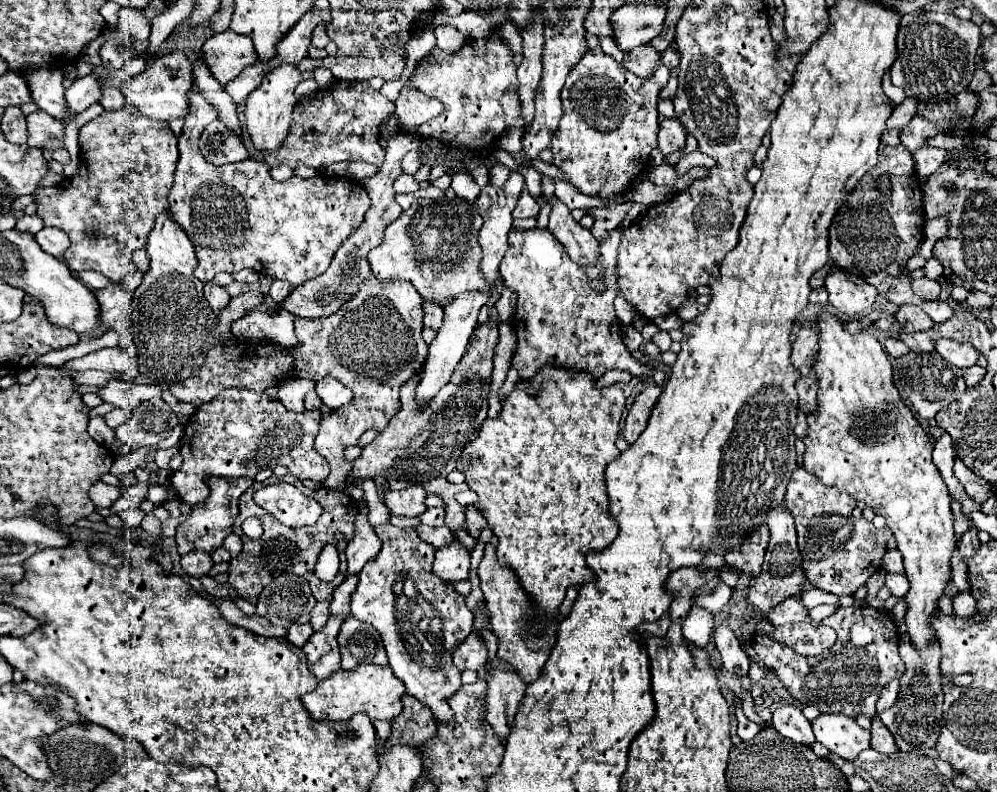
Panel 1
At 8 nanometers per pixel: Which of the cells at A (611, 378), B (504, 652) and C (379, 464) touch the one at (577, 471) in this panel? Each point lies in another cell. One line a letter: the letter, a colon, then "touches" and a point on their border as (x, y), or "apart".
A: touches (604, 387)
B: touches (518, 582)
C: touches (469, 442)

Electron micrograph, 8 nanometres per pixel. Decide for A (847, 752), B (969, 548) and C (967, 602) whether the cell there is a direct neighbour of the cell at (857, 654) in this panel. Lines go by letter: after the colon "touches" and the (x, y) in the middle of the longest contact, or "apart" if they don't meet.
A: touches (839, 713)
B: apart
C: apart

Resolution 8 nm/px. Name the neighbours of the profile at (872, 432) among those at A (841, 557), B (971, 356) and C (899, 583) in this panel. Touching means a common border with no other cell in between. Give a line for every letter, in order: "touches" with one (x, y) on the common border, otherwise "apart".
A: touches (828, 485)
B: apart
C: touches (909, 584)

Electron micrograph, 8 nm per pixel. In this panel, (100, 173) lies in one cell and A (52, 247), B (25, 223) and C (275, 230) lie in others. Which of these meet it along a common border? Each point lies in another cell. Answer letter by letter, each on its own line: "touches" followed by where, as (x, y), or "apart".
A: touches (65, 233)
B: touches (41, 219)
C: touches (174, 172)

